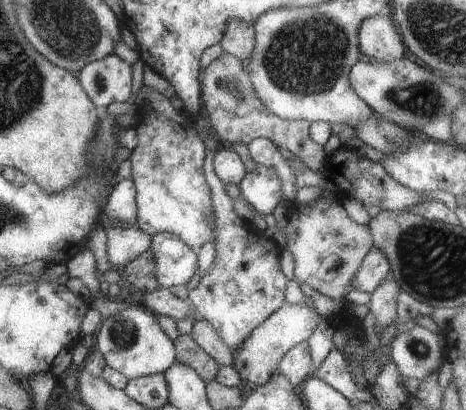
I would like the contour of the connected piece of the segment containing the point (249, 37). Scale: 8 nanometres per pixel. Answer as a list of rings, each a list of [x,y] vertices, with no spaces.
[[[239,18],[229,21],[225,35],[220,41],[225,52],[242,60],[253,55],[256,43],[257,35],[254,33],[254,24],[248,24]]]

